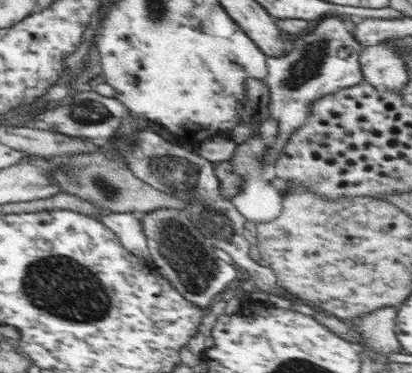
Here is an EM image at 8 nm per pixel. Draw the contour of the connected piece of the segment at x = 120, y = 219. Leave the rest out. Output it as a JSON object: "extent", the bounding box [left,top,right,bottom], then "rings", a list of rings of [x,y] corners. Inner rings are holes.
{"extent":[91,212,149,262],"rings":[[[111,212],[107,215],[91,215],[99,218],[107,228],[111,229],[121,245],[137,256],[140,261],[149,262],[149,251],[147,249],[147,236],[141,226],[141,218],[138,213]]]}

